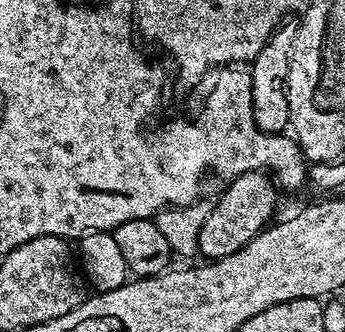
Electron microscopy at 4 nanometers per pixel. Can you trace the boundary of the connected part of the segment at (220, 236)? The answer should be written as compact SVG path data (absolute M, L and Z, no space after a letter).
M265 172L242 173L225 187L228 188L221 193L220 200L208 207L208 215L202 221L202 229L198 233L199 254L204 254L203 258L208 261L230 257L230 253L238 253L238 249L245 247L252 238L264 230L273 218L272 210L276 207L278 187Z

